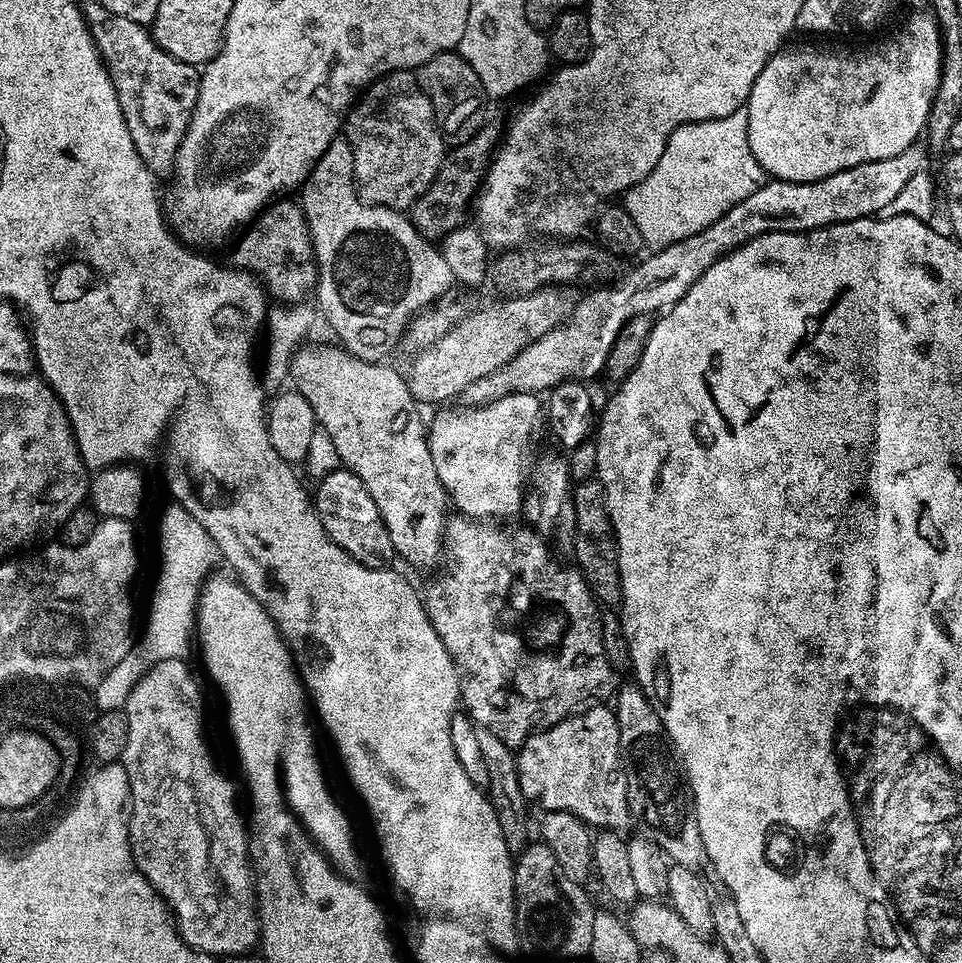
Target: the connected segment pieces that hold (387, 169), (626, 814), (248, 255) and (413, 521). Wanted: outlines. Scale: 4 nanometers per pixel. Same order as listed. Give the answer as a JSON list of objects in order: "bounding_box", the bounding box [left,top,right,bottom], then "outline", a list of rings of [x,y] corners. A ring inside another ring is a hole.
[{"bounding_box":[346,70,446,209],"outline":[[[397,70],[373,80],[347,113],[346,132],[347,128],[346,139],[352,148],[352,174],[360,199],[380,208],[411,209],[416,199],[432,185],[446,155],[446,141],[436,126],[434,110],[415,75],[408,70]]]},{"bounding_box":[516,707,634,830],"outline":[[[592,707],[577,710],[564,720],[533,731],[531,736],[525,738],[516,752],[518,782],[525,800],[533,805],[541,804],[544,812],[573,812],[586,824],[597,824],[597,829],[624,830],[632,816],[634,820],[634,808],[628,795],[628,779],[622,775],[616,713],[611,707]]]},{"bounding_box":[231,198,316,306],"outline":[[[284,198],[273,199],[239,233],[240,241],[232,248],[231,263],[259,278],[267,295],[276,299],[274,301],[284,306],[296,306],[315,293],[316,254],[303,207],[297,201],[295,204],[292,200],[280,199]]]},{"bounding_box":[290,346,450,569],"outline":[[[343,346],[306,347],[298,347],[291,358],[290,380],[292,378],[296,383],[293,384],[295,391],[310,402],[319,431],[330,434],[341,465],[362,478],[362,486],[370,490],[370,498],[374,498],[378,514],[382,514],[382,522],[386,522],[393,553],[416,568],[435,569],[442,560],[444,528],[450,519],[450,497],[444,488],[442,473],[434,466],[428,445],[430,436],[424,433],[421,409],[408,389],[407,379],[401,373],[399,376],[394,369],[387,368],[387,363],[369,362],[351,356]]]}]

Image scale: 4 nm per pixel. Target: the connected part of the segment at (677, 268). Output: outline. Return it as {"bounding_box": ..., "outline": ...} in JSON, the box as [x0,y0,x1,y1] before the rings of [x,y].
{"bounding_box":[462,142,930,406],"outline":[[[917,142],[906,146],[906,150],[894,158],[882,158],[878,162],[859,164],[850,170],[830,174],[830,178],[822,178],[814,182],[769,179],[761,184],[758,190],[754,190],[754,194],[750,194],[750,198],[742,198],[742,202],[735,204],[718,222],[714,222],[698,235],[686,238],[678,244],[671,244],[669,248],[653,251],[652,257],[642,261],[621,284],[614,288],[608,288],[605,292],[592,292],[585,300],[578,300],[572,309],[571,316],[550,334],[543,335],[538,342],[534,342],[526,350],[519,352],[502,370],[495,371],[494,374],[487,375],[486,378],[480,378],[474,386],[468,386],[462,397],[463,403],[468,403],[468,406],[483,406],[498,398],[506,398],[515,392],[544,394],[558,387],[559,384],[564,384],[567,380],[592,382],[596,375],[599,377],[603,373],[604,363],[610,354],[610,346],[614,346],[614,338],[618,338],[618,330],[622,330],[622,326],[626,326],[626,322],[630,322],[630,318],[660,314],[674,307],[688,293],[690,286],[694,286],[694,282],[698,282],[698,278],[702,278],[702,274],[706,274],[706,270],[710,270],[710,266],[714,266],[714,262],[718,262],[729,252],[733,252],[736,248],[742,247],[746,242],[750,242],[762,234],[809,232],[815,228],[824,228],[828,224],[841,224],[867,216],[876,218],[879,211],[901,193],[906,182],[913,178],[914,174],[925,171],[929,167],[927,165],[928,152],[930,153],[930,148],[927,143]]]}

